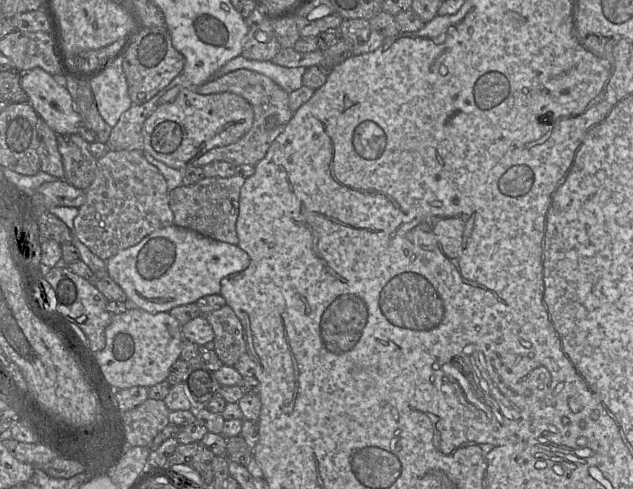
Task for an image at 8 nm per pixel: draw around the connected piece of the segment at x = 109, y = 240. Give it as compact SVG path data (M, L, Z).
M109 150L97 159L96 175L85 190L85 202L74 219L75 237L103 260L120 250L138 244L153 231L174 225L174 215L169 206L169 190L166 179L157 167L150 164L143 150Z

